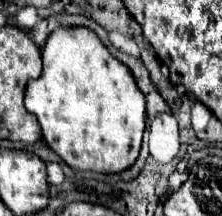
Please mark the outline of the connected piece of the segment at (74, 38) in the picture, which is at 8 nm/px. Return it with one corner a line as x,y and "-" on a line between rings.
57,28
51,32
51,36
47,38
47,44
43,48
43,74
39,80
31,80
27,84
27,90
25,90
25,108
37,116
39,124
41,124
41,130
43,130
43,140
51,146
51,150
55,154
61,156
61,160
73,168
73,170
93,170
93,172
103,172
103,174
115,174
115,172
123,172
127,170
129,166
133,166
133,162
137,160
139,156
139,150
141,150
141,138
143,138
143,132
145,132
145,96
141,94
141,90
137,88
135,84
135,78
133,74
129,72
129,68
119,62
117,58
111,56
111,52
101,44
101,40
95,36
95,32
87,30
87,28

